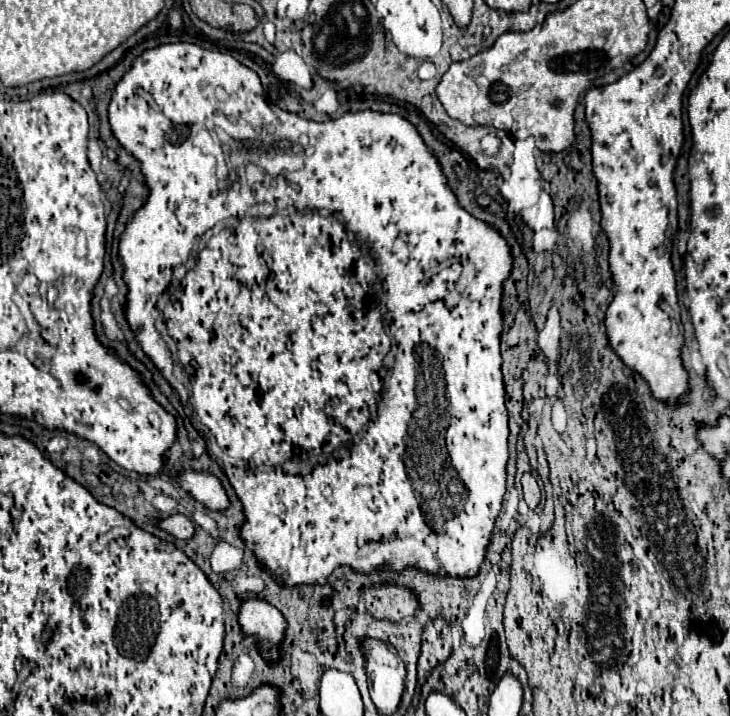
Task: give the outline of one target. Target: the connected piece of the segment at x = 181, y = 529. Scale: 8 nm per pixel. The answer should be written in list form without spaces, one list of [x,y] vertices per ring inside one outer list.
[[[172,514],[168,518],[154,520],[154,526],[162,528],[164,532],[168,532],[180,540],[188,540],[194,536],[194,522],[190,518],[186,518],[184,514]]]

